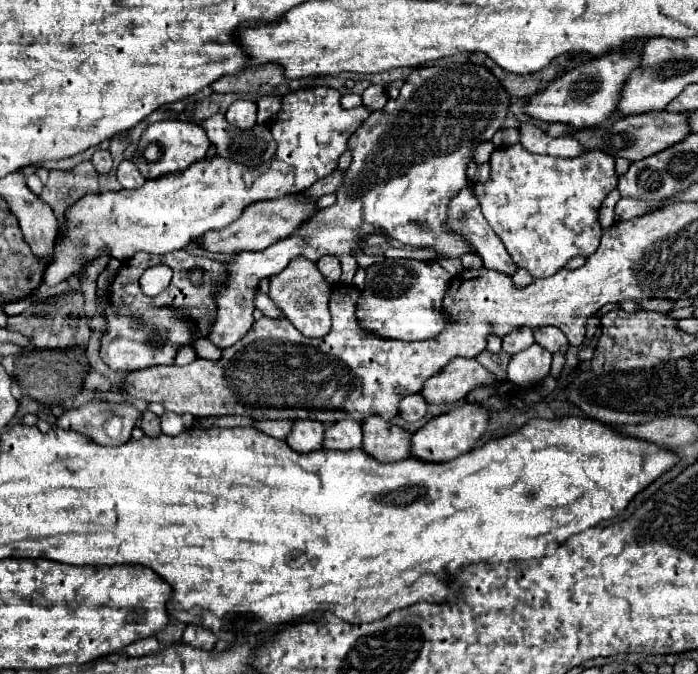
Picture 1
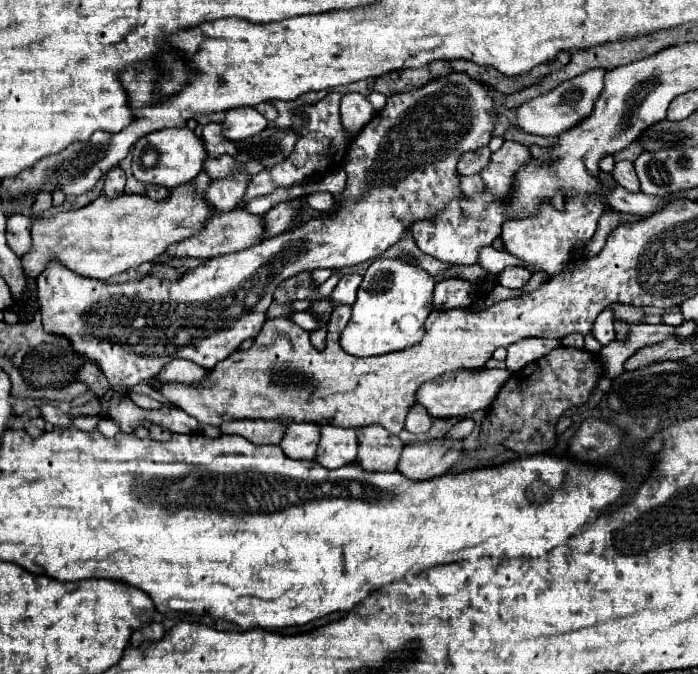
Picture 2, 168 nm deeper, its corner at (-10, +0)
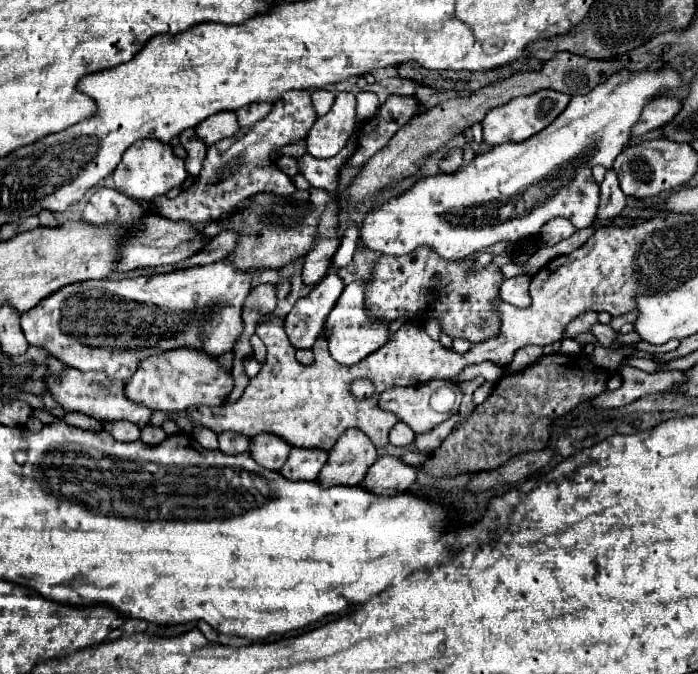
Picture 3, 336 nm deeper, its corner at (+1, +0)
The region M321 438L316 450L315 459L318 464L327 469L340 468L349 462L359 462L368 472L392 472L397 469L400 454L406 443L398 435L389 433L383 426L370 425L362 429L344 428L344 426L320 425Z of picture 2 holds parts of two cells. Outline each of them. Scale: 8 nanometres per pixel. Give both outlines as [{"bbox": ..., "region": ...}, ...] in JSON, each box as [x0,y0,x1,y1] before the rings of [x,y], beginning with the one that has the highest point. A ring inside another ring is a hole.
[{"bbox":[315,425,359,469],"region":[[[320,425],[321,438],[315,459],[327,469],[340,468],[356,460],[359,450],[358,429]]]},{"bbox":[356,425,406,472],"region":[[[370,425],[358,429],[358,446],[356,462],[364,470],[392,472],[397,469],[406,443],[383,426]]]}]

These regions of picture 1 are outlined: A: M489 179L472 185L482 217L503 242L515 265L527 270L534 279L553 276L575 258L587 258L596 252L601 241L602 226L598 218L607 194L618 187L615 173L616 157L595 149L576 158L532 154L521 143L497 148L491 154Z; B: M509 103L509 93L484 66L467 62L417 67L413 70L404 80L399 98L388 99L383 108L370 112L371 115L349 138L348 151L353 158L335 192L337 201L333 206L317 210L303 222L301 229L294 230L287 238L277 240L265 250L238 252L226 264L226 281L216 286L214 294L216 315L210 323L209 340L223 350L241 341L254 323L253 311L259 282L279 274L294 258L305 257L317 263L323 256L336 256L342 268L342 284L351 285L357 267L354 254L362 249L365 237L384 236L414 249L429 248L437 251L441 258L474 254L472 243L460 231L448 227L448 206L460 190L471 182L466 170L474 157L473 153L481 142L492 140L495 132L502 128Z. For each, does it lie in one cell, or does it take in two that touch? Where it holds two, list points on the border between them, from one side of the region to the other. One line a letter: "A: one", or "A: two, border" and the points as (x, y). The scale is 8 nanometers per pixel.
A: one
B: one

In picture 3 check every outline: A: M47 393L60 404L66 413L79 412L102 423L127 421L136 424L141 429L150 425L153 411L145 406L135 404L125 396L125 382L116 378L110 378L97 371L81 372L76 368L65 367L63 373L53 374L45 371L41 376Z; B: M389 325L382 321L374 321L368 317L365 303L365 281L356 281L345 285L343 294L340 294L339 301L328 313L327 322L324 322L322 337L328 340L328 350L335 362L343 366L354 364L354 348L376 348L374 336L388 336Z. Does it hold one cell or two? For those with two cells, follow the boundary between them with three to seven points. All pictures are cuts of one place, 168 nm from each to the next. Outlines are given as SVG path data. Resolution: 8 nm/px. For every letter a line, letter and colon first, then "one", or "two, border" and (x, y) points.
A: one
B: one

